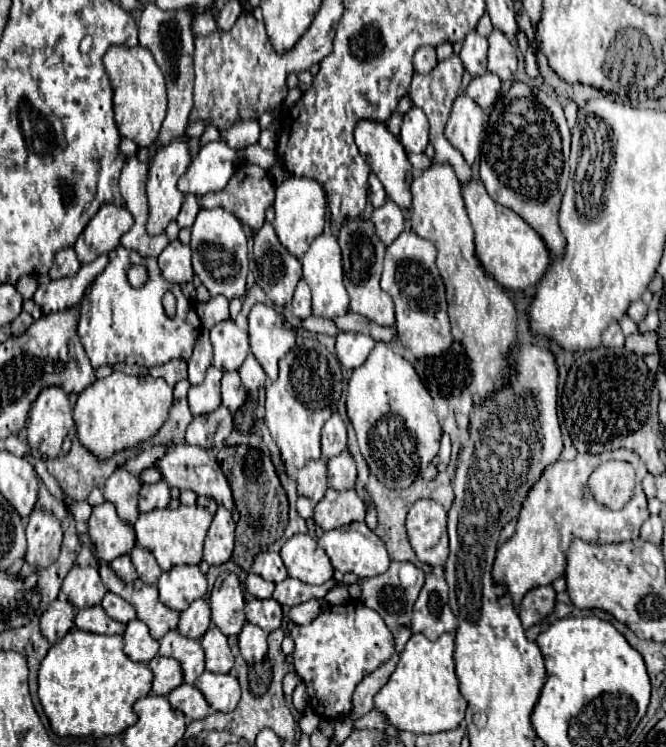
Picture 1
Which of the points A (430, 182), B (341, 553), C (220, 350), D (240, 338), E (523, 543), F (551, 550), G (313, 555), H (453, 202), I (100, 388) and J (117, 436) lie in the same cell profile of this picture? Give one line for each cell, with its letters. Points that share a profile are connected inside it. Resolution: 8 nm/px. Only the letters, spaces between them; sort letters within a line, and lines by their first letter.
A H
B
C D
E F
G
I J

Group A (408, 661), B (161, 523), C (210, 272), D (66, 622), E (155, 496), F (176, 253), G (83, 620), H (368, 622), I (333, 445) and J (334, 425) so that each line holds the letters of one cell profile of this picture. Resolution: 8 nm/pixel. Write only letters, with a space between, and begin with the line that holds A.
A
B
C
D
E
F
G
H
I J

